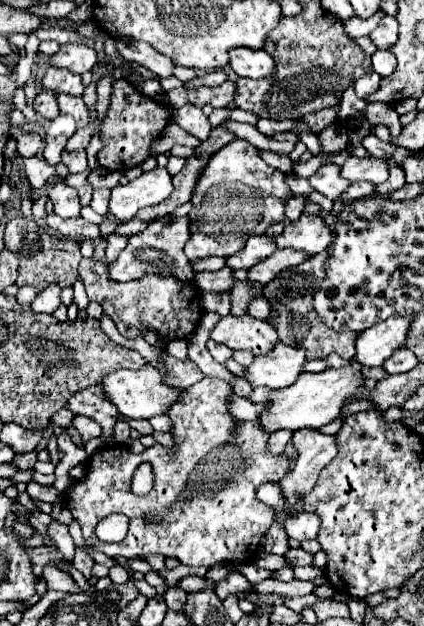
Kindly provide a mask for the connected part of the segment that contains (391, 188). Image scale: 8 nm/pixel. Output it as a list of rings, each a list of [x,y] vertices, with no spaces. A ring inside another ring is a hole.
[[[389,166],[389,178],[387,178],[387,182],[375,186],[375,194],[391,194],[401,186],[405,186],[403,168],[401,166]]]

